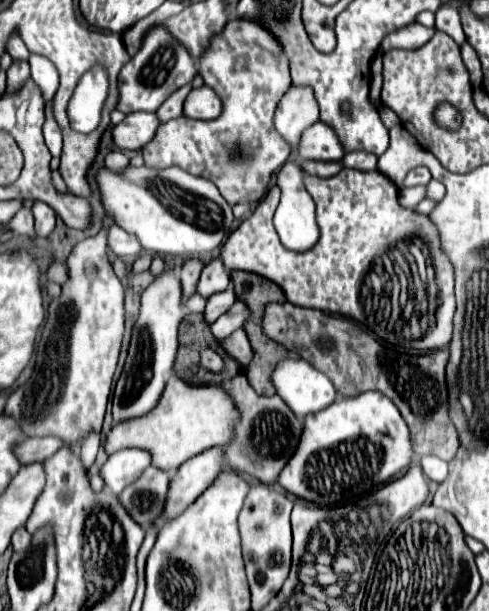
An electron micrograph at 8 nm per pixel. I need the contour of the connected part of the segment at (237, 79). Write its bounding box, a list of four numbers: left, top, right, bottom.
[143,18,291,206]

